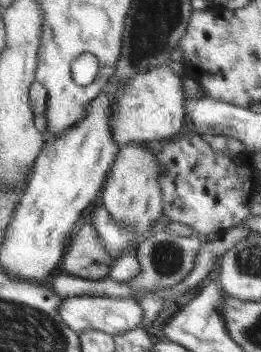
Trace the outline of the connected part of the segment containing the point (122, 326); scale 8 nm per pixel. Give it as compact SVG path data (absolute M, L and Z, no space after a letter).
M84 295L63 298L59 306L59 315L64 324L74 332L81 333L86 329L96 329L108 334L120 334L140 326L142 322L142 307L138 300L128 298L112 298L102 295Z

